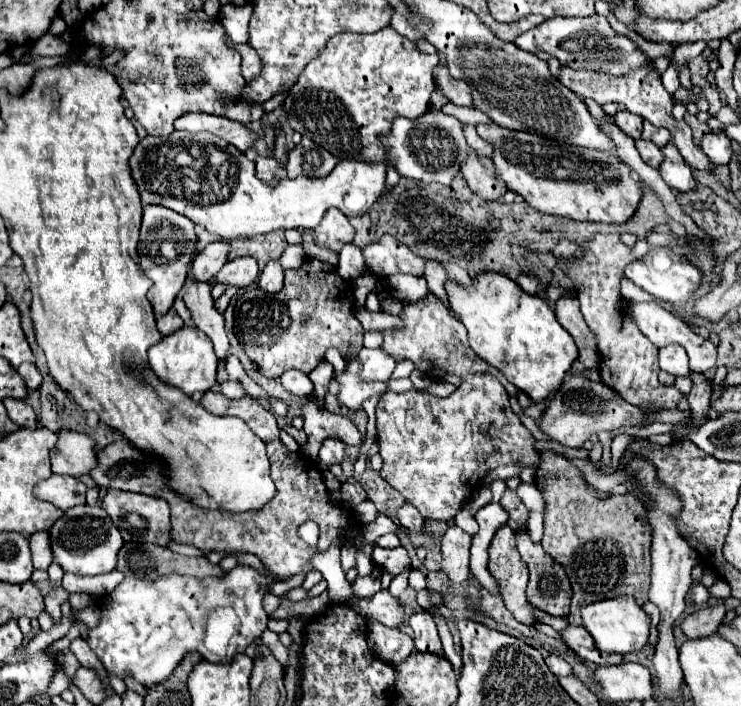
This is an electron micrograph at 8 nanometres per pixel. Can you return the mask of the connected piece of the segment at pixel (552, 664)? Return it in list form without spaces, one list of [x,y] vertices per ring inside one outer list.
[[[550,654],[550,656],[546,658],[546,664],[548,664],[548,668],[550,668],[556,676],[570,676],[570,674],[572,674],[572,666],[570,666],[564,658],[560,658],[558,654]]]

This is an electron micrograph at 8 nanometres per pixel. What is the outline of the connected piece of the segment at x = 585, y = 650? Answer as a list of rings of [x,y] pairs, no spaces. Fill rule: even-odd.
[[[566,626],[564,630],[560,630],[560,636],[564,640],[564,644],[578,654],[582,660],[600,664],[600,666],[610,666],[610,664],[620,664],[622,662],[622,654],[602,654],[592,646],[592,636],[582,628],[582,626]]]

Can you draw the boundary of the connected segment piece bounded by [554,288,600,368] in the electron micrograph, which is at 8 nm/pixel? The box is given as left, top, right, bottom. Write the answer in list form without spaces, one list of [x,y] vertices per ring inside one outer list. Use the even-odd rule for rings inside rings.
[[[566,288],[564,294],[558,298],[554,306],[558,322],[572,334],[576,346],[578,346],[578,362],[582,368],[596,368],[598,362],[598,350],[596,350],[596,338],[592,338],[592,332],[588,330],[582,314],[580,304],[576,298],[576,292],[572,288]]]

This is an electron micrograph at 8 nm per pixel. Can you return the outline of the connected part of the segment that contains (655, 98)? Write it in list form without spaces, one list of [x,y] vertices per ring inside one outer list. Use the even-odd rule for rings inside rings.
[[[652,62],[644,64],[642,68],[636,68],[632,70],[630,74],[624,74],[624,76],[610,76],[606,72],[596,72],[596,70],[572,70],[568,66],[562,66],[560,68],[560,76],[558,80],[570,88],[576,96],[580,98],[592,98],[596,104],[604,106],[604,104],[610,104],[610,102],[616,102],[616,104],[622,104],[626,110],[634,112],[634,114],[640,114],[644,120],[652,122],[654,126],[662,126],[666,130],[670,130],[674,142],[676,142],[676,148],[680,150],[682,158],[686,160],[686,164],[690,168],[698,168],[698,170],[710,170],[712,172],[712,164],[708,162],[708,156],[702,154],[702,150],[692,142],[692,132],[690,132],[690,126],[684,122],[684,120],[676,120],[672,116],[672,106],[674,106],[674,100],[672,96],[664,90],[662,82],[660,82],[660,72],[654,68]]]

